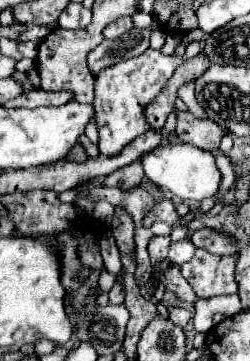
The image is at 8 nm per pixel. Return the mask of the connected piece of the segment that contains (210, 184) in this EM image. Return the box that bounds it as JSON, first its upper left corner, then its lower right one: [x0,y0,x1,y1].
[141,142,221,200]

